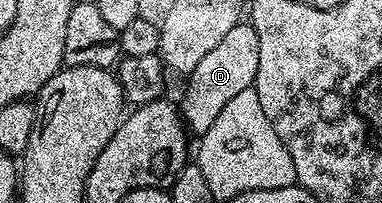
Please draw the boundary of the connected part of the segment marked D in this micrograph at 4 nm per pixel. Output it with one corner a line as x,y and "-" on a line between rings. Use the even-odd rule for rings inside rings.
240,22
233,26
232,31
228,31
216,48
205,54
204,59
186,77
187,84
183,98
179,100
180,114
190,133
203,135
230,100
233,100
239,92
248,90
254,85
259,51
256,30
249,22

